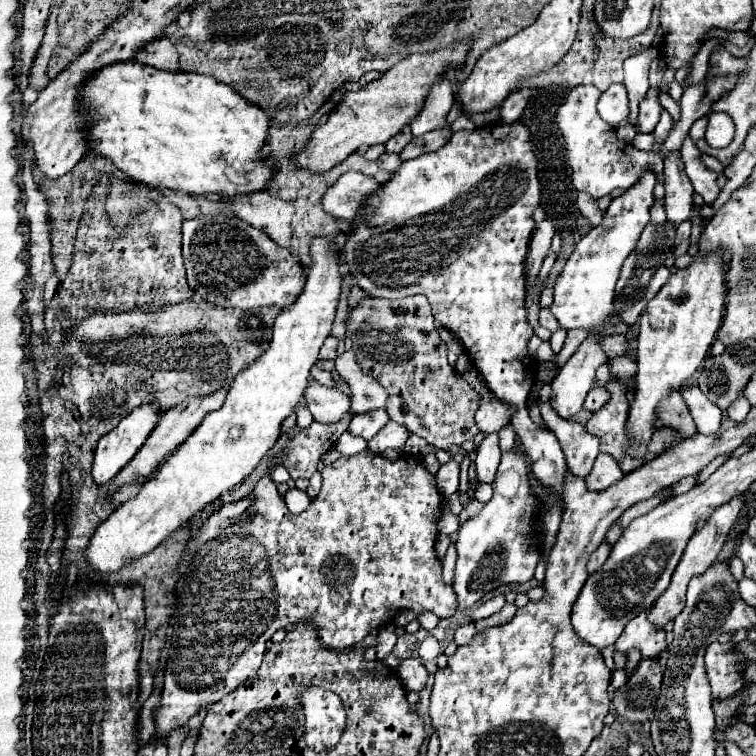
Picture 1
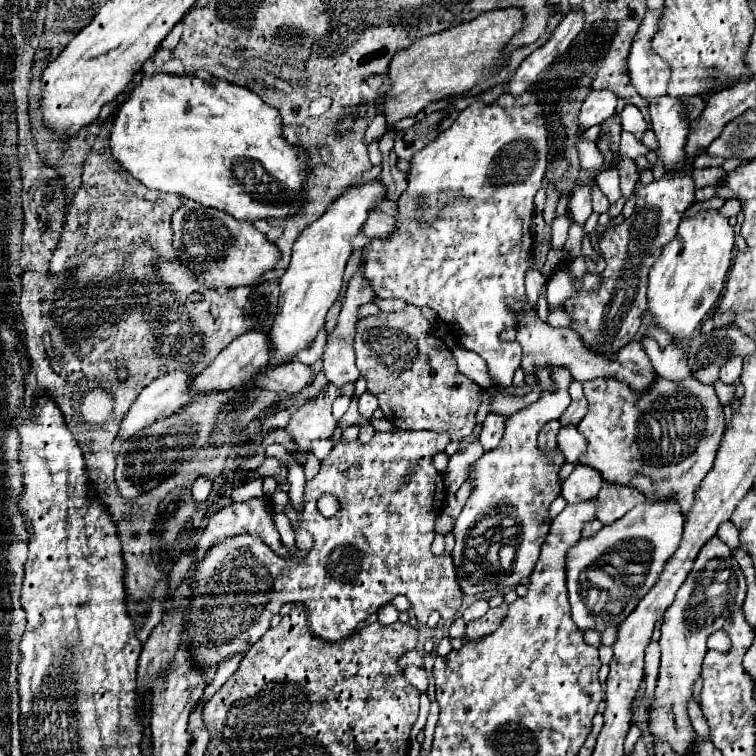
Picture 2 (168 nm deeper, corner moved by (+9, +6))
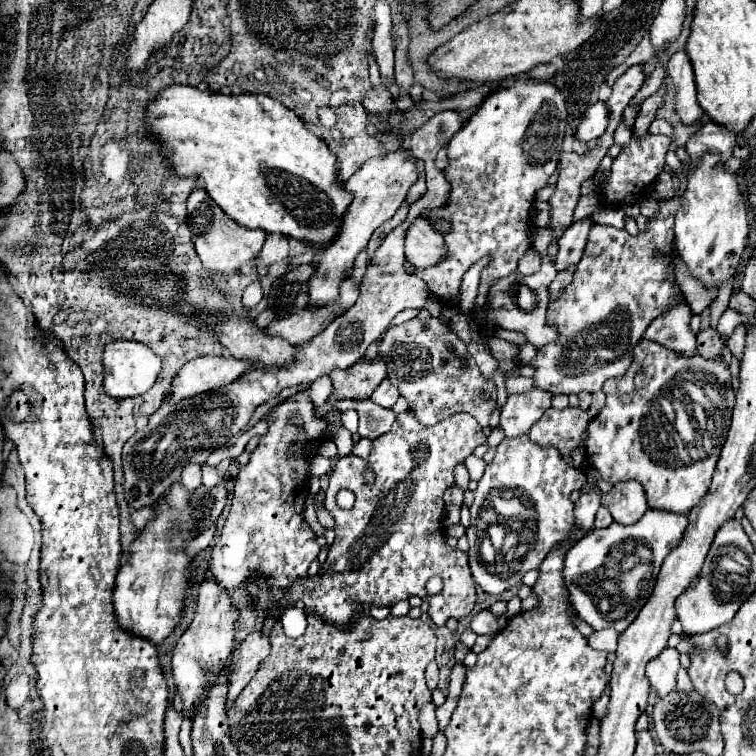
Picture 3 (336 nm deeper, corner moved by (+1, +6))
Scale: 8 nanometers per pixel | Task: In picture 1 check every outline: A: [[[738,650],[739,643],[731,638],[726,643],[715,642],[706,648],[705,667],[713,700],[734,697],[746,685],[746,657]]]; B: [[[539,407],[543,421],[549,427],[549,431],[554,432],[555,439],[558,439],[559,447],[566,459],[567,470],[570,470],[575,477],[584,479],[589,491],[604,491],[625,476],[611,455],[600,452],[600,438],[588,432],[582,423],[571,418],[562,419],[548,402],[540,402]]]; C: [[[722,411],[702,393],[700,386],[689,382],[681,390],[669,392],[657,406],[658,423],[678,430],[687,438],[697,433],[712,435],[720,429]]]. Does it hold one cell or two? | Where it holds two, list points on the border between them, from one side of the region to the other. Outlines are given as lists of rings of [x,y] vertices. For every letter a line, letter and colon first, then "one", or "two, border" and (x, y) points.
A: one
B: two, border (600, 453), (595, 457), (591, 469), (584, 478)
C: two, border (681, 390), (682, 400), (695, 424), (697, 432)

